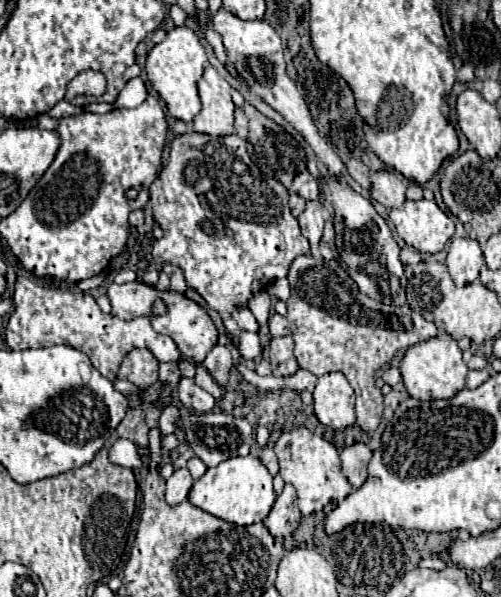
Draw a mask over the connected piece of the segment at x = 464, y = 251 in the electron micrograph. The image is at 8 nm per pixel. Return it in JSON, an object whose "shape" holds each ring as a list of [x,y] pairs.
{"shape":[[[454,238],[448,248],[446,266],[456,286],[474,282],[478,278],[480,268],[484,266],[480,244],[472,238]]]}

